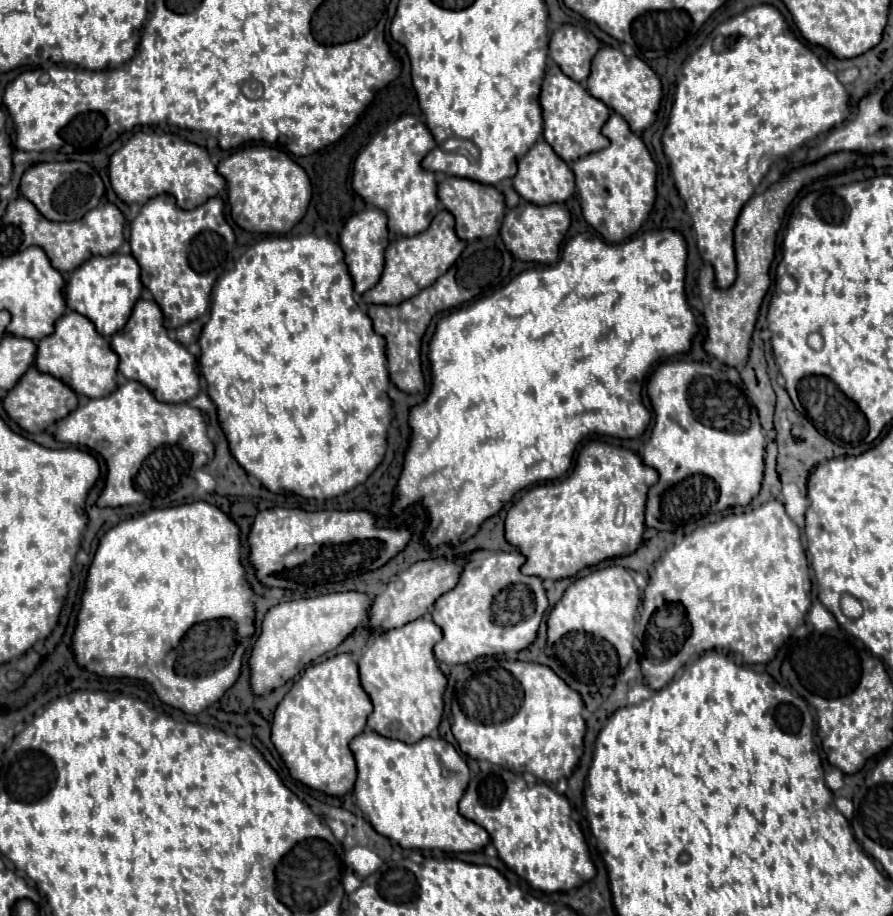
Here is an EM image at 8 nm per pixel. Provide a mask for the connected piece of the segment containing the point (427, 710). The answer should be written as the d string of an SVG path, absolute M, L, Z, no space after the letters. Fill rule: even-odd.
M418 618L376 636L360 656L360 684L374 706L368 726L380 736L414 744L438 730L444 710L442 692L446 690L446 678L438 668L432 646L440 638L442 630L430 618Z

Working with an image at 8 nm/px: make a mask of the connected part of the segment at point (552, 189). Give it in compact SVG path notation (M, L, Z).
M538 140L524 158L520 158L518 162L518 172L512 178L516 192L532 204L538 206L546 206L546 204L558 204L558 202L566 202L570 196L574 196L576 192L576 184L574 184L574 174L572 170L566 166L564 160L560 160L554 150L550 148L548 142Z

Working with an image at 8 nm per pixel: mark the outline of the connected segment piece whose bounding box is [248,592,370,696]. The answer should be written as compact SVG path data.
M336 592L316 598L292 600L270 608L262 620L262 630L248 658L250 688L256 696L266 696L300 674L310 662L334 650L356 626L368 618L370 600L358 592Z

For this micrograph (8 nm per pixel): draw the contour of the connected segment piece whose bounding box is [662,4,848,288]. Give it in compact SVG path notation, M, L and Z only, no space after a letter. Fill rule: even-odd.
M772 6L748 8L720 24L714 30L714 36L718 34L732 40L724 52L712 52L712 44L706 42L684 62L668 126L662 134L662 146L678 196L684 200L686 212L694 222L698 250L714 266L716 286L728 288L736 280L732 230L744 202L754 194L754 188L778 156L794 152L804 142L814 140L820 132L832 130L846 118L848 94L836 74L826 70L820 58L794 38L782 14Z

